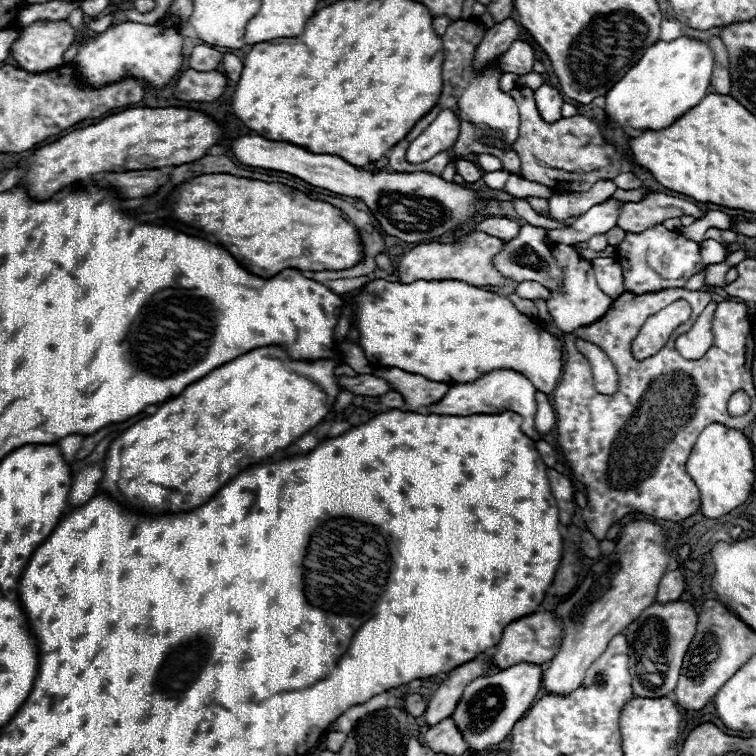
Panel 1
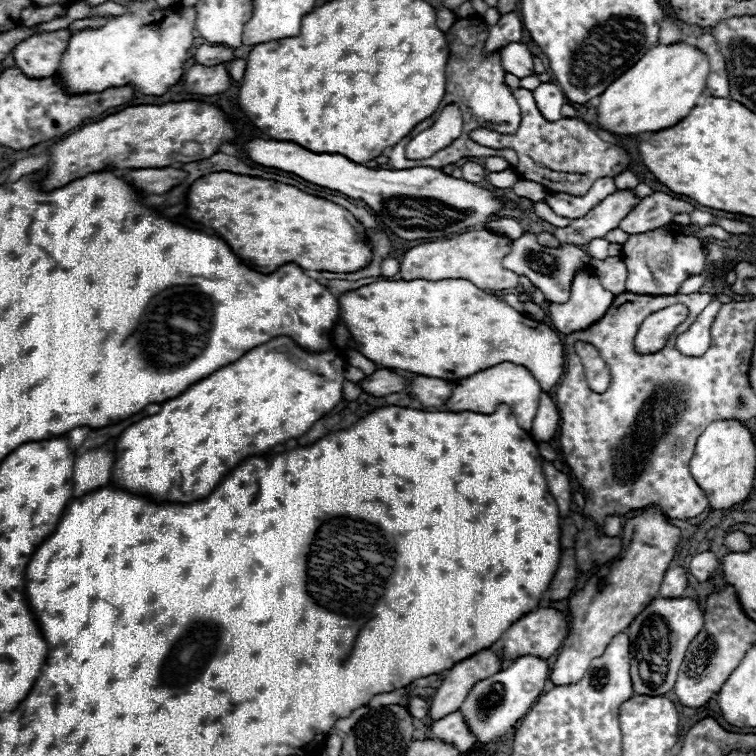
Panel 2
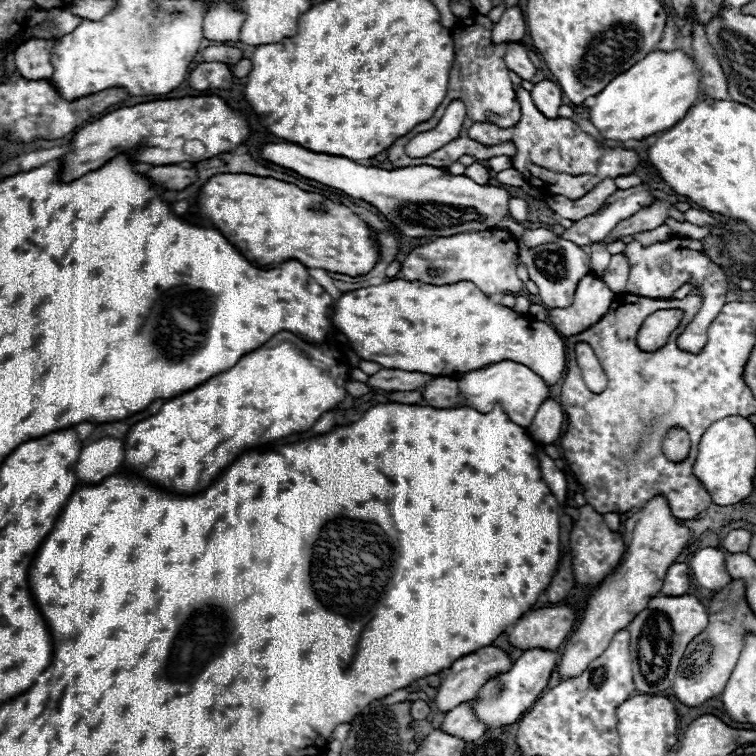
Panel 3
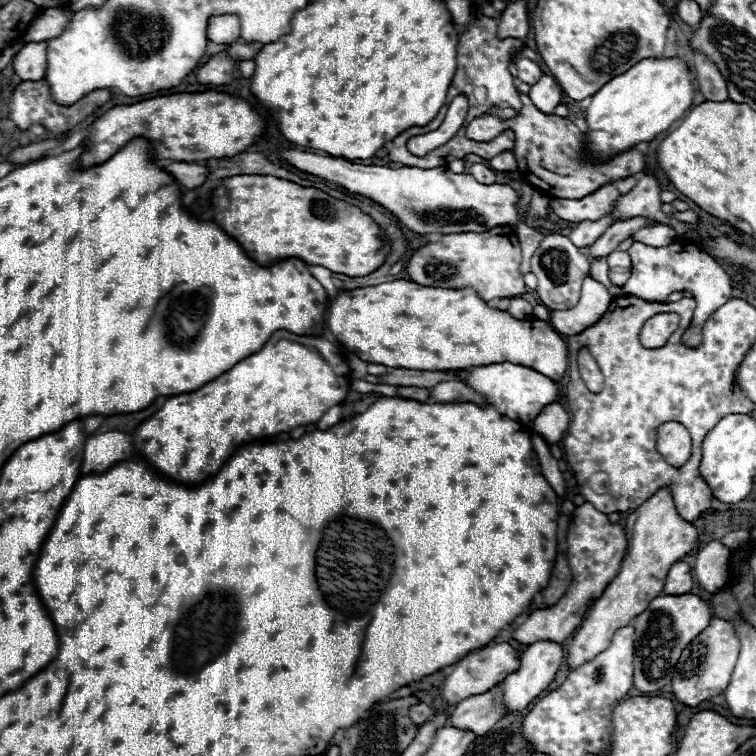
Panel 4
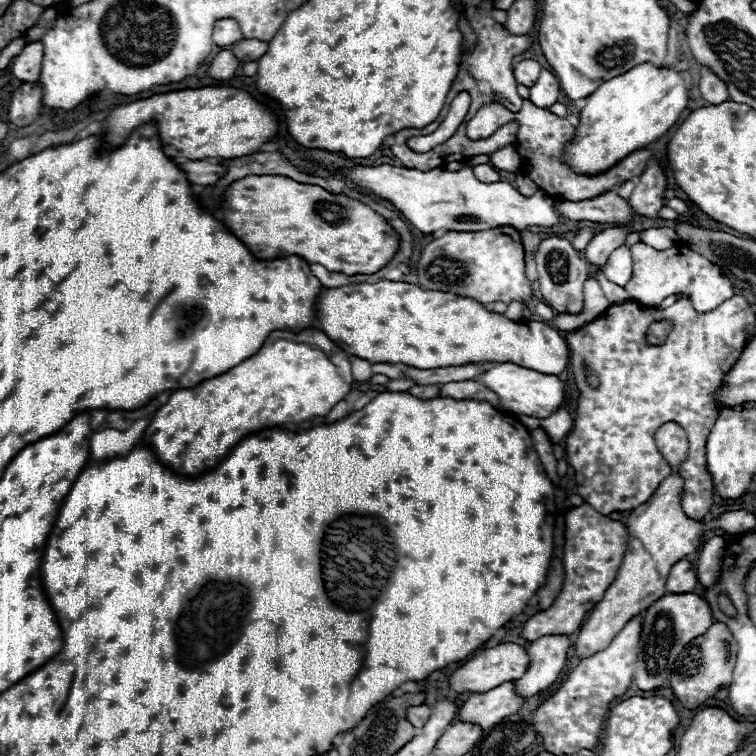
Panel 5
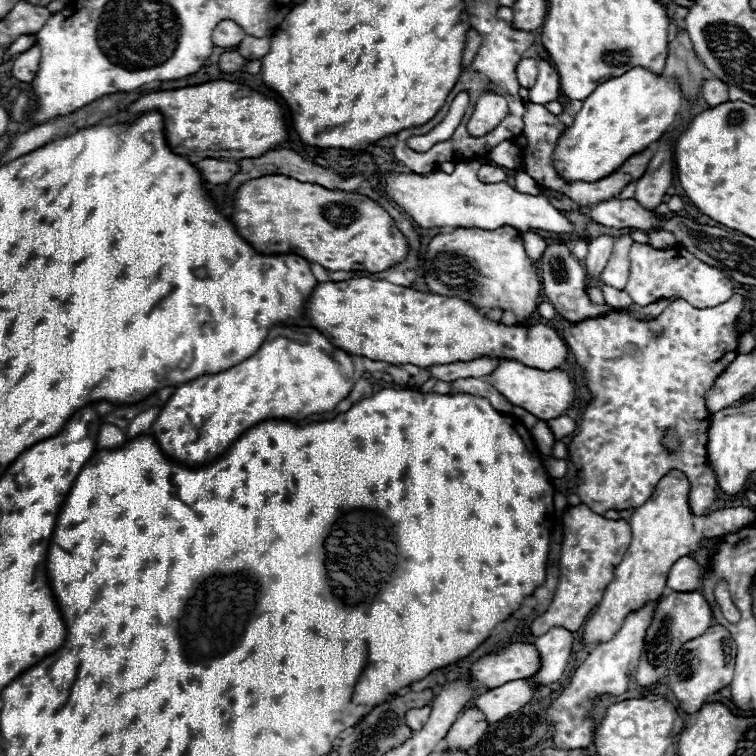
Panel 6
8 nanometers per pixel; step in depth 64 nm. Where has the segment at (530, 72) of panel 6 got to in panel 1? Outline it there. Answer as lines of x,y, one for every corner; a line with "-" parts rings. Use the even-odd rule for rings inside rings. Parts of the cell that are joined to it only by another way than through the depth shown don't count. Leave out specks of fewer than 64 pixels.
516,40
508,52
502,56
500,60
500,68
502,72
514,72
518,76
524,76
528,72
532,72
532,64
534,64
534,50
530,44

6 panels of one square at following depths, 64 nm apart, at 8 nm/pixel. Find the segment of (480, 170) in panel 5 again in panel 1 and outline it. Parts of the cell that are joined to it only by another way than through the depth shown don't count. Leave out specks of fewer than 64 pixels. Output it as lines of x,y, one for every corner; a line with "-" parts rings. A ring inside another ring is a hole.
456,160
456,172
466,180
466,182
476,182
482,178
482,172
480,168
474,164
474,162
468,162
468,160

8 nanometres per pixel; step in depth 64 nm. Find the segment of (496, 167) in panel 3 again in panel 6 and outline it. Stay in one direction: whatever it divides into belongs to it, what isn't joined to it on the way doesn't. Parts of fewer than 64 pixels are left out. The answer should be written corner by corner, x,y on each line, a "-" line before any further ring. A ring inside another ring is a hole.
504,140
502,144
498,144
496,148
492,148
488,152
488,158
490,162
494,162
496,166
502,166
502,168
508,168
508,170
518,170
518,162
520,162
520,148
510,142
510,140

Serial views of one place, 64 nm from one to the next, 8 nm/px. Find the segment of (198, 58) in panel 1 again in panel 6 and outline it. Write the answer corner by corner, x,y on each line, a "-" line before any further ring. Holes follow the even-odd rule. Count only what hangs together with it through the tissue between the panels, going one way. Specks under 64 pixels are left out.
246,36
238,46
236,46
236,52
246,58
248,62
250,60
260,60
262,56
266,56
270,50
270,38
254,38
254,36

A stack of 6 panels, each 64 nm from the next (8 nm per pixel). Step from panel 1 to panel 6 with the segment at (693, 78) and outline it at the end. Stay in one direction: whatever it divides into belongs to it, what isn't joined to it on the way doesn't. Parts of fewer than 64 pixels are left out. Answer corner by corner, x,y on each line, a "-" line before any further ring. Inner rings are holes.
640,66
618,78
606,80
584,100
574,124
558,140
554,150
556,170
566,180
586,182
612,174
632,154
642,152
672,126
682,108
682,100
684,96
676,78
666,78

